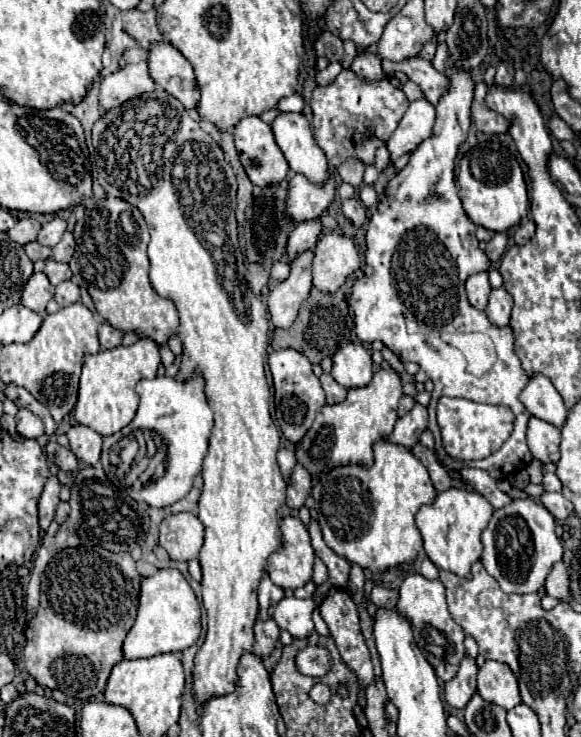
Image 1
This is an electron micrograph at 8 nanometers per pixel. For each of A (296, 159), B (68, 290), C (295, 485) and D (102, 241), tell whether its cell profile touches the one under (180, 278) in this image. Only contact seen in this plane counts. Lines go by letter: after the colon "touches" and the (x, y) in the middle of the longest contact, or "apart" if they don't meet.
A: apart
B: apart
C: touches (285, 493)
D: touches (147, 257)

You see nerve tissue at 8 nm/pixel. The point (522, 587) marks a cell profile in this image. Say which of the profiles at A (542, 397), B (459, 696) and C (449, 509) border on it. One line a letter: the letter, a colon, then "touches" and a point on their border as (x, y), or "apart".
A: apart
B: apart
C: touches (481, 535)

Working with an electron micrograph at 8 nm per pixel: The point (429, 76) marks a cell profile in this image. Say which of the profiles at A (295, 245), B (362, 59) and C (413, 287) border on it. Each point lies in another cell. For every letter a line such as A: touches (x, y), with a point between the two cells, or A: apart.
A: apart
B: touches (383, 69)
C: touches (444, 75)

